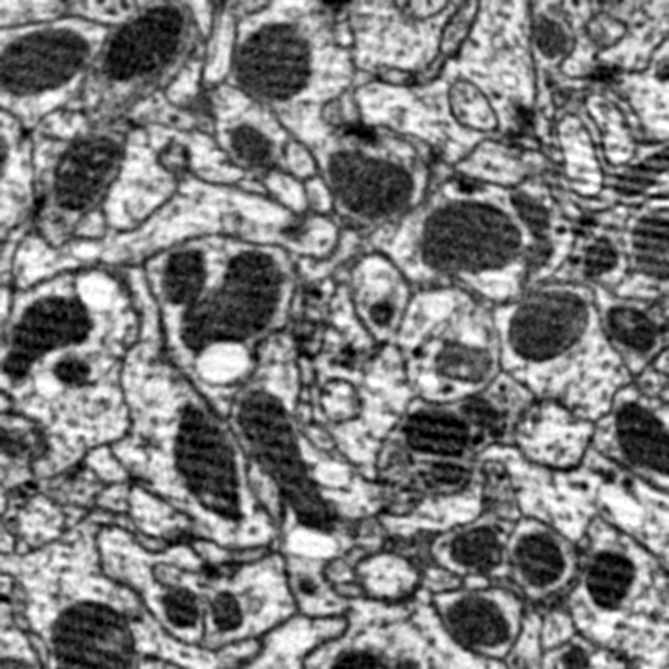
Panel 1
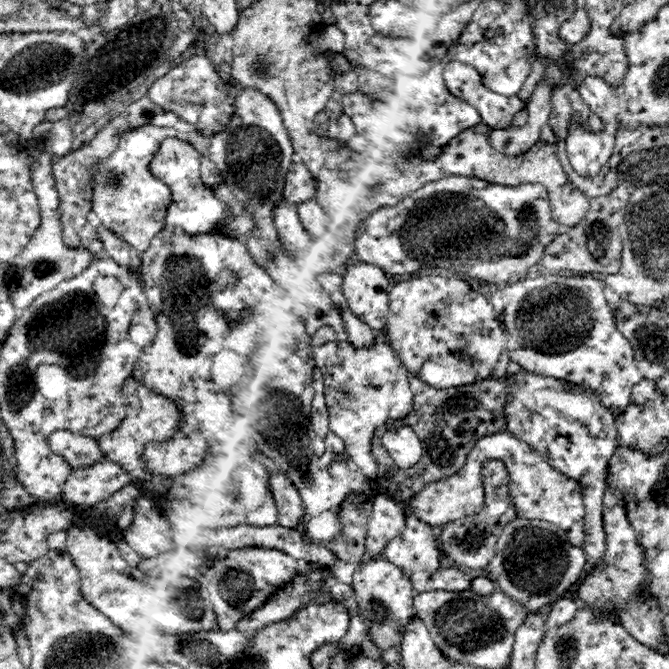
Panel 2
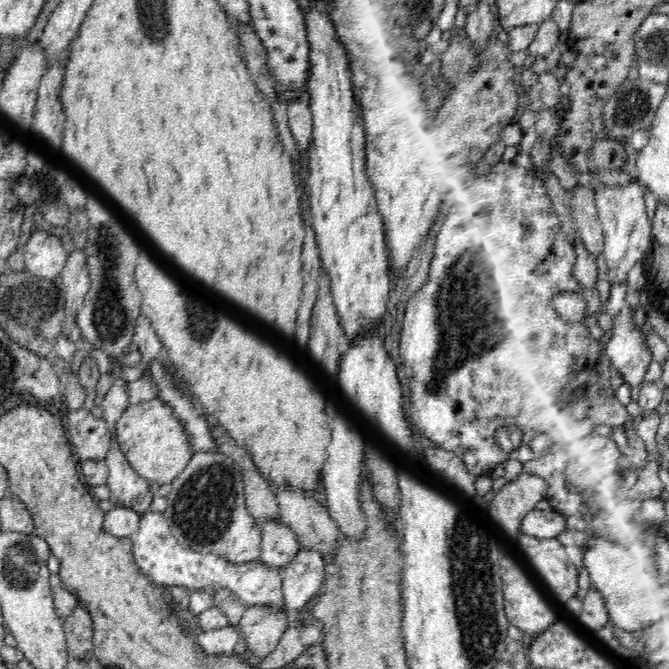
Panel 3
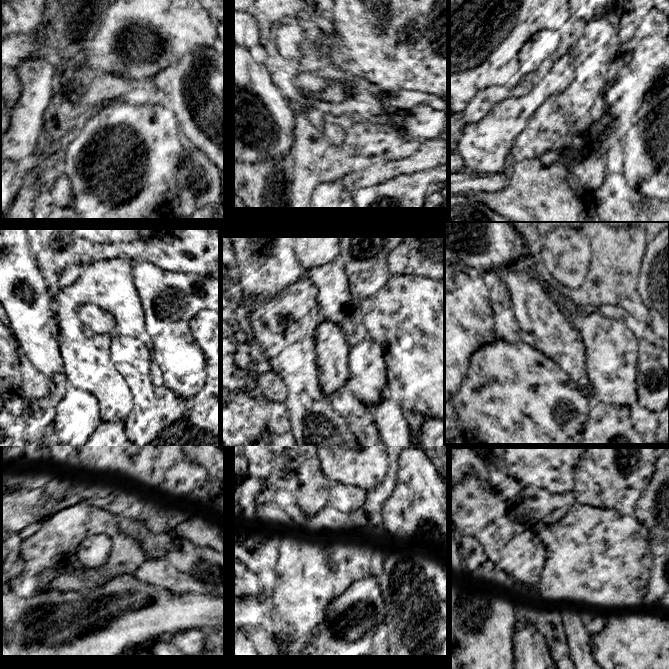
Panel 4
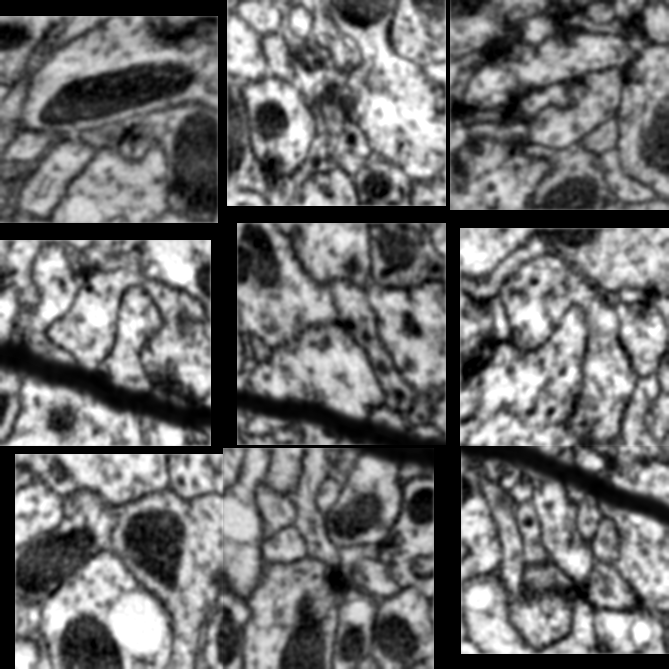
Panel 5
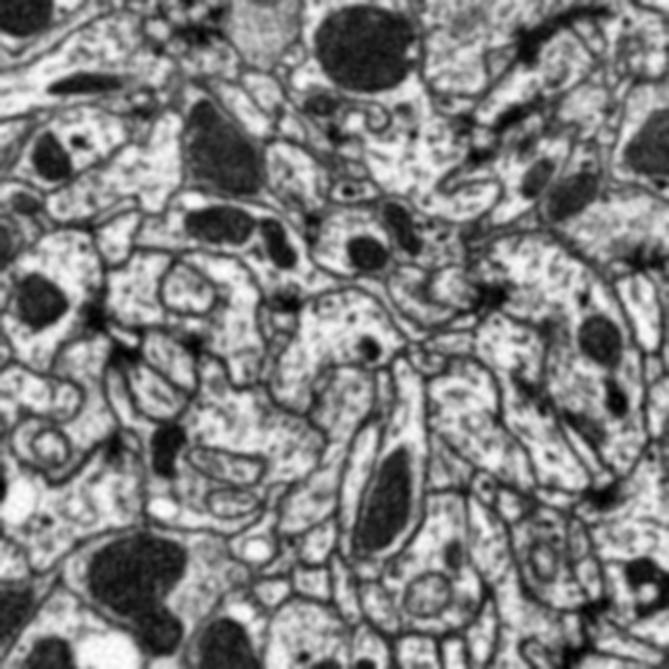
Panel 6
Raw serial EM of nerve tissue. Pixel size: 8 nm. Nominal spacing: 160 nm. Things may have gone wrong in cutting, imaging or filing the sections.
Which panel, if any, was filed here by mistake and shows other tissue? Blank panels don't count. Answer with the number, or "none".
3

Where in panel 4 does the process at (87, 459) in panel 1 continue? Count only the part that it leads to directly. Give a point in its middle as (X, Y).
(79, 416)

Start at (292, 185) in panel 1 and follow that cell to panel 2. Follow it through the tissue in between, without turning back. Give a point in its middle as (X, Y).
(292, 235)

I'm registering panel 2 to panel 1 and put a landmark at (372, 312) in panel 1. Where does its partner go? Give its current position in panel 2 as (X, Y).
(361, 305)

